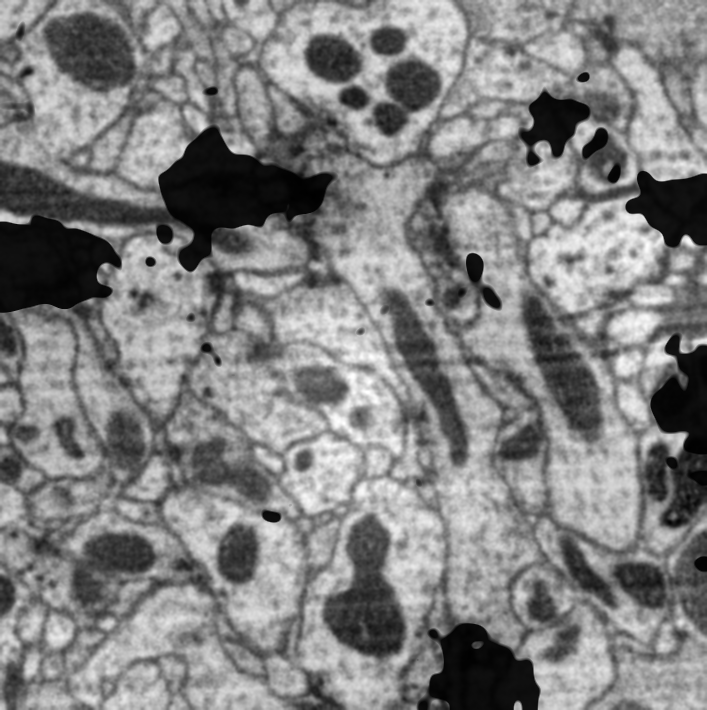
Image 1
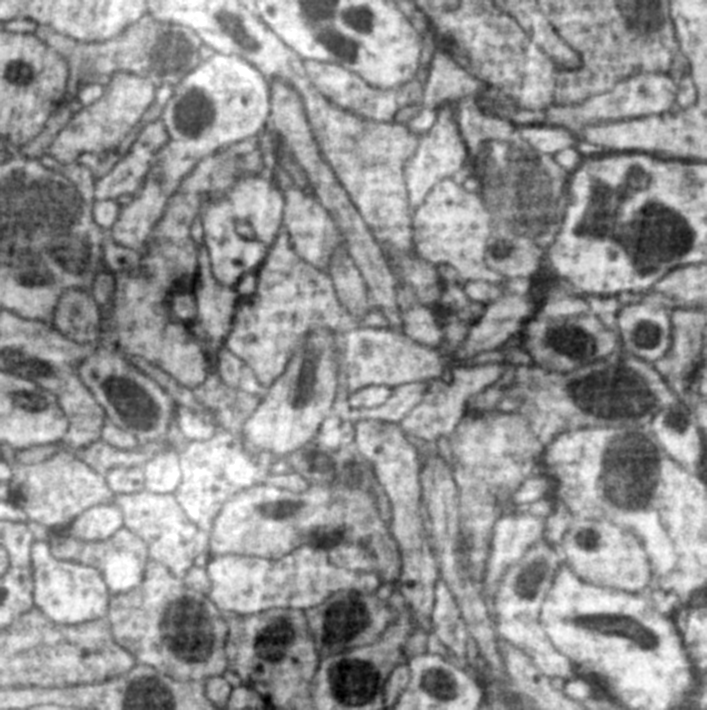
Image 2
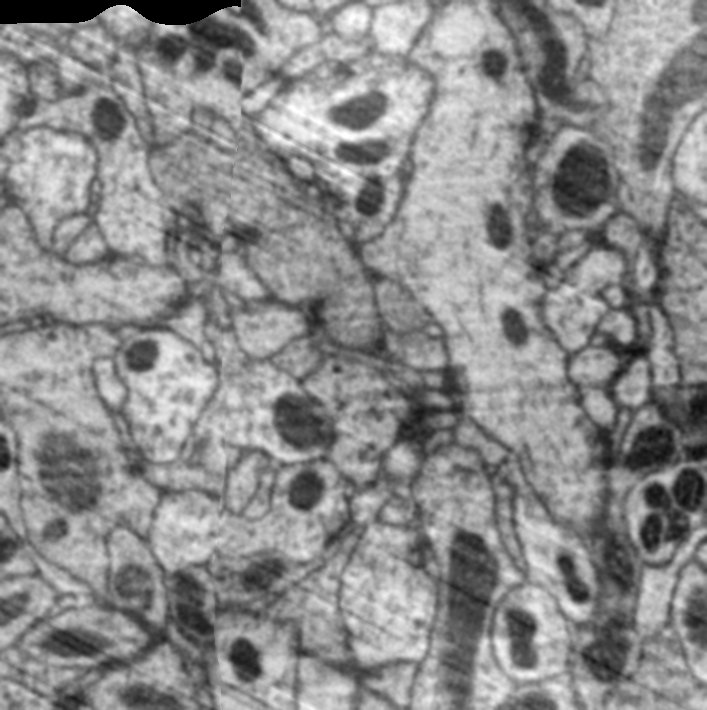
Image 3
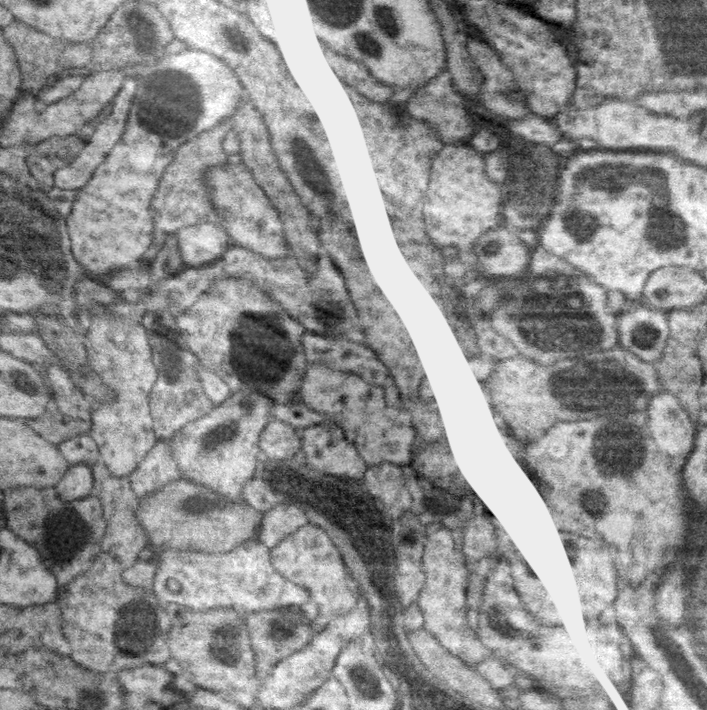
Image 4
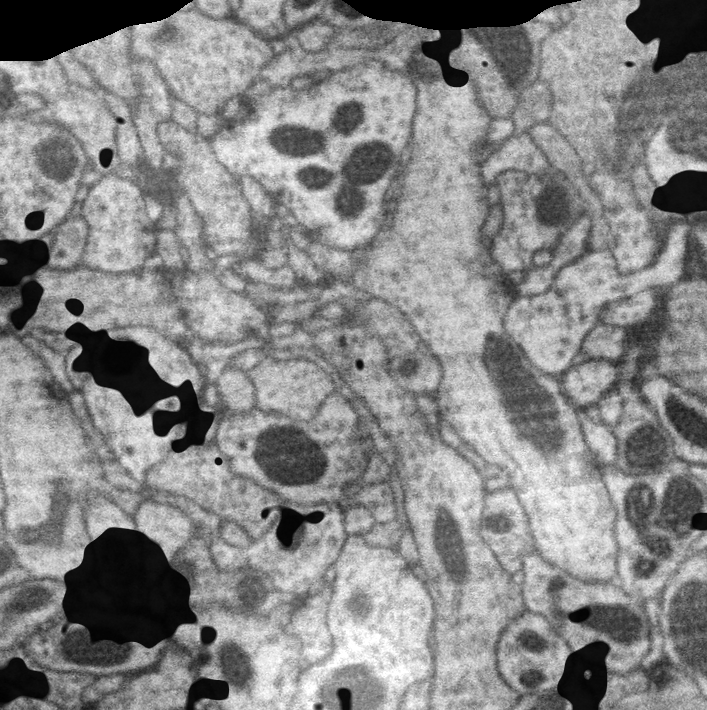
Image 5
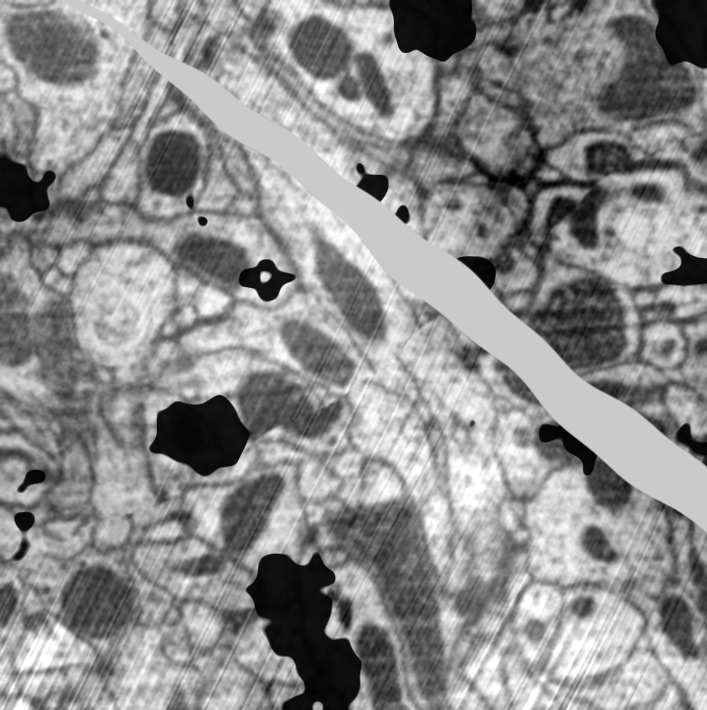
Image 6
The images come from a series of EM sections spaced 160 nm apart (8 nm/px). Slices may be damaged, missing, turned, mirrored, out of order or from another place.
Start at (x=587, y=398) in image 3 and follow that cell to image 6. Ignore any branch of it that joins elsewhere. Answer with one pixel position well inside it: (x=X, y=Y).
(x=693, y=418)

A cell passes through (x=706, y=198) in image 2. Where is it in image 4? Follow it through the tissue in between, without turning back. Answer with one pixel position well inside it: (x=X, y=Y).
(x=623, y=216)

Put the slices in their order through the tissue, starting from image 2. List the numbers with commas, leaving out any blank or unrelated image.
2, 4, 6, 1, 5, 3

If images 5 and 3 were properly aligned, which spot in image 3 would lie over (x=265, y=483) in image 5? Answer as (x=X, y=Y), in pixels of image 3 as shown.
(x=277, y=452)

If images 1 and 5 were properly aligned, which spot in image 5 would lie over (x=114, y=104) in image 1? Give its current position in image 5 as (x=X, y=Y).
(x=71, y=198)

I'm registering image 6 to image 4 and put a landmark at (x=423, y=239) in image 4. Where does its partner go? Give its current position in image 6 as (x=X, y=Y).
(x=394, y=309)

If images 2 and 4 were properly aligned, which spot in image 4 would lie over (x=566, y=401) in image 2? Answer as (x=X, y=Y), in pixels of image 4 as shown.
(x=565, y=397)

